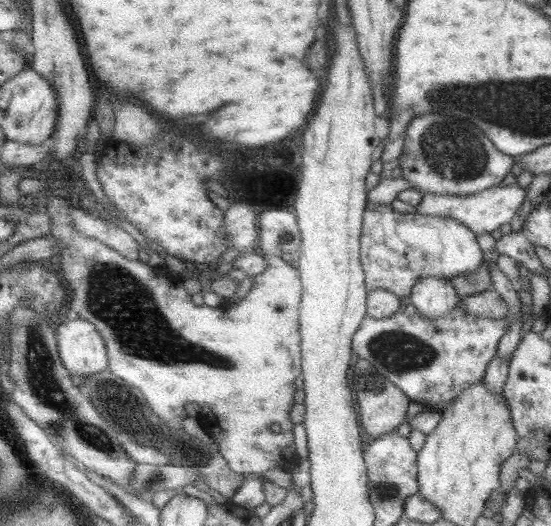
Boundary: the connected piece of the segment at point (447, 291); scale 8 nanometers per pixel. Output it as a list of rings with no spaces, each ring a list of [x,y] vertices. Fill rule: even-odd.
[[[428,276],[412,290],[410,300],[421,315],[437,319],[457,309],[460,296],[451,278]]]

